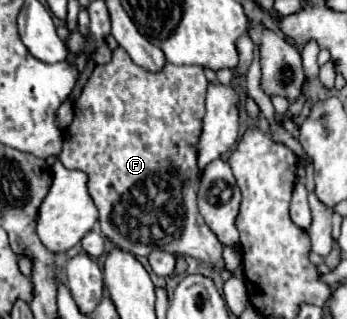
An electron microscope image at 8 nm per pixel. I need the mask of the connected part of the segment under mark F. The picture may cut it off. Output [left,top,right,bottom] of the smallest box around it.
[58,48,226,270]

